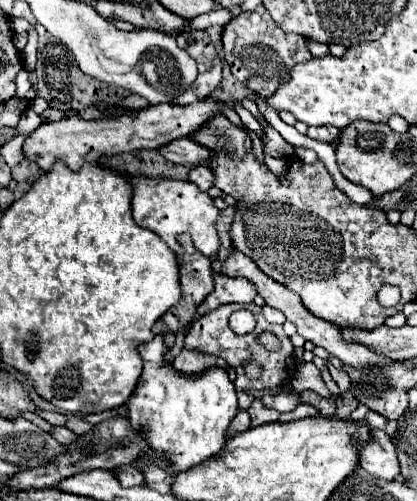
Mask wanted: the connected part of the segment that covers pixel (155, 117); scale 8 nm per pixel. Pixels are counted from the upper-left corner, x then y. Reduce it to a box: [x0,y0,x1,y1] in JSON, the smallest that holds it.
[23,98,223,170]

